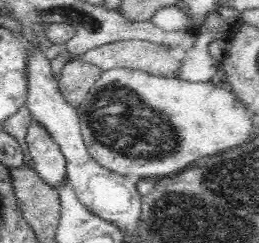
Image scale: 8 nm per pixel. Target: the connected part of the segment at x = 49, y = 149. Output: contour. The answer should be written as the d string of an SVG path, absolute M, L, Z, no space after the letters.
M34 121L28 127L26 142L41 180L55 189L61 188L68 178L66 158L61 149Z

